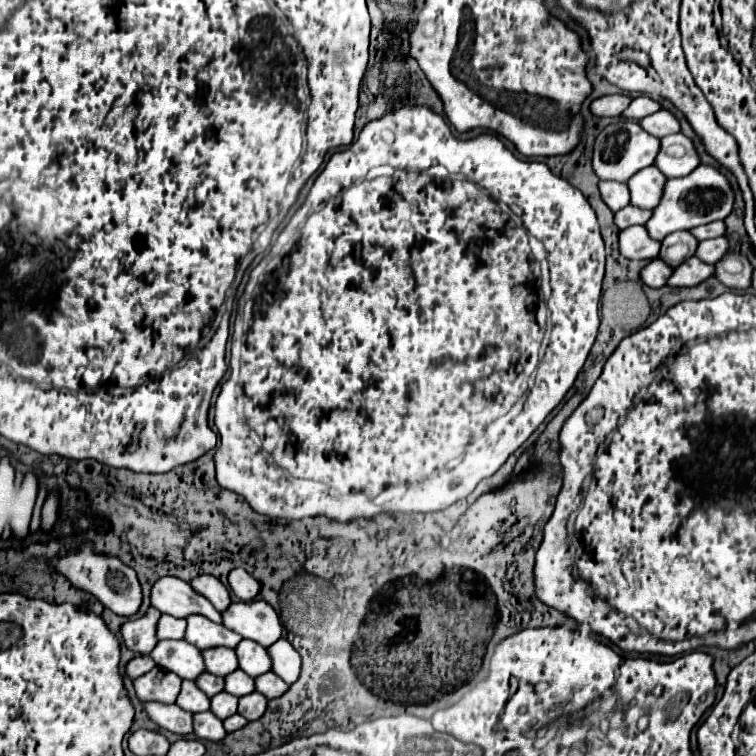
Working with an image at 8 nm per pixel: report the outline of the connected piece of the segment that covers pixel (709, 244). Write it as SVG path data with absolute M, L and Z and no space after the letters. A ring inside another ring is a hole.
M722 236L722 238L712 238L712 240L700 242L696 256L708 264L716 264L728 254L728 250L730 250L730 242L726 236Z

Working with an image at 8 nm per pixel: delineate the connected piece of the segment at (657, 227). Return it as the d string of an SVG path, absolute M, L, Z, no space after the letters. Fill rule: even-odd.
M700 164L692 174L684 178L668 180L664 188L664 200L654 208L652 220L648 220L646 228L654 240L664 240L664 236L676 230L690 230L702 224L710 224L714 220L724 220L734 208L734 188L730 186L728 178L716 170L714 166Z

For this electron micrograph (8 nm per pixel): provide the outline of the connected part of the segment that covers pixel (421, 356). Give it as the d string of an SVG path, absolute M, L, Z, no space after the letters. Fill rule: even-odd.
M398 108L396 112L386 114L384 120L366 124L358 140L348 150L330 158L322 174L316 178L304 206L291 216L279 234L272 252L250 272L244 290L244 300L248 300L242 306L242 314L236 318L232 334L230 376L222 384L222 392L216 400L216 426L220 444L216 448L214 462L218 484L236 494L242 494L256 512L266 516L308 518L320 514L340 522L372 518L380 512L436 512L466 498L480 480L492 476L508 460L508 456L530 438L530 434L546 420L546 416L574 386L574 380L582 370L598 334L604 260L606 252L600 224L588 200L584 200L584 194L572 188L566 180L554 176L546 164L518 160L498 138L488 134L472 140L458 140L452 136L442 116L434 114L430 108ZM480 186L486 188L492 196L488 196ZM494 198L498 202L506 202L510 210L522 218L526 230L544 242L546 256L550 258L552 296L547 306L552 330L542 360L542 332L536 322L536 298L530 296L534 272L530 266L532 252L528 246L528 236L524 228L516 226L510 216L500 210ZM494 240L500 252L496 252ZM534 372L534 386L528 388L530 376Z

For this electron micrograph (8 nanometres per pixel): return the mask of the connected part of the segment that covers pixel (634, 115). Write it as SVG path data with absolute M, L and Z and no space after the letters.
M638 96L632 100L632 104L628 106L628 110L622 116L628 120L642 120L642 118L646 118L658 110L662 110L660 102L648 98L648 96Z

